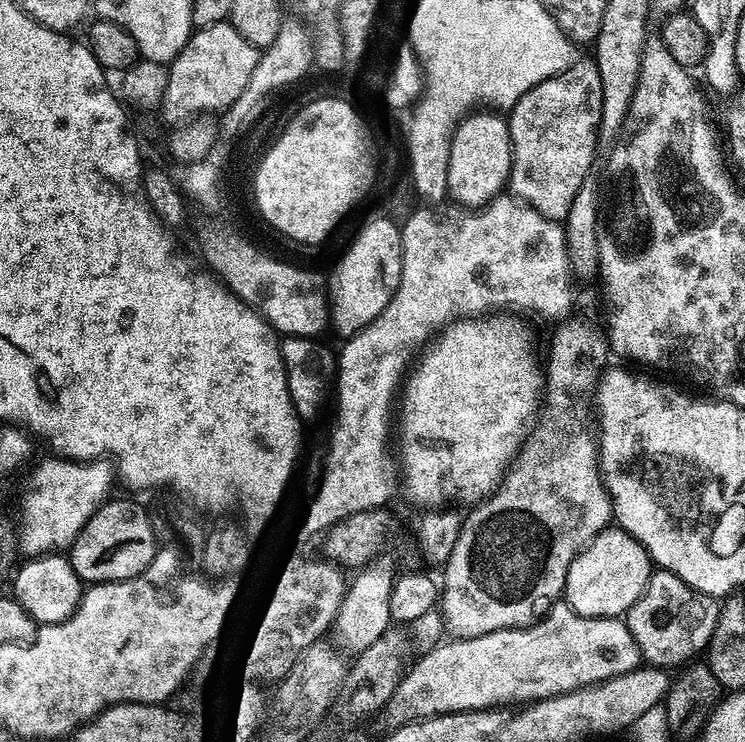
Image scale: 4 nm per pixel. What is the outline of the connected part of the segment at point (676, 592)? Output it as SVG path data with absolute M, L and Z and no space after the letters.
M663 570L653 571L651 578L648 579L648 588L640 595L638 602L626 614L626 623L630 634L640 647L643 659L649 665L672 670L675 664L684 664L687 660L692 660L700 651L704 652L712 642L712 637L716 634L716 623L720 621L721 605L717 597L707 596L682 582L674 574Z

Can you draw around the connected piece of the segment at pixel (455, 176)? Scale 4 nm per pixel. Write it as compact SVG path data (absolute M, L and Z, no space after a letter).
M476 110L471 114L463 117L457 123L453 134L452 134L452 149L450 150L450 158L448 159L448 191L450 193L451 199L456 199L460 206L467 206L469 209L475 210L488 203L489 200L496 199L497 196L501 195L505 191L506 185L509 183L510 177L512 175L512 130L507 119L504 120L492 110Z

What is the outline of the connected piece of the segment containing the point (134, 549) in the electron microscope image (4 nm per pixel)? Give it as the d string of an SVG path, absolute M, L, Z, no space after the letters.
M111 500L101 504L98 511L88 519L86 526L82 526L78 538L74 538L70 549L72 569L81 581L89 585L142 576L146 566L150 566L150 562L156 557L158 551L158 543L156 544L158 536L152 529L149 509L144 509L142 505L135 504L132 500Z

